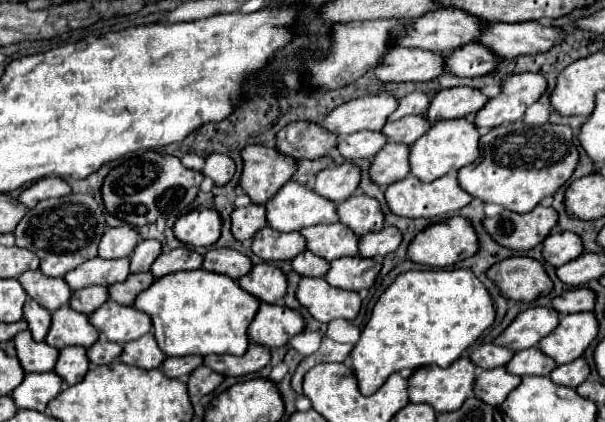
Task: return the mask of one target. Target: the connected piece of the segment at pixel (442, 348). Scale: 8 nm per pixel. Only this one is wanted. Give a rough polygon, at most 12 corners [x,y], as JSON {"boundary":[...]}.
{"boundary":[[408,270],[350,352],[374,394],[450,366],[494,322],[470,270]]}

